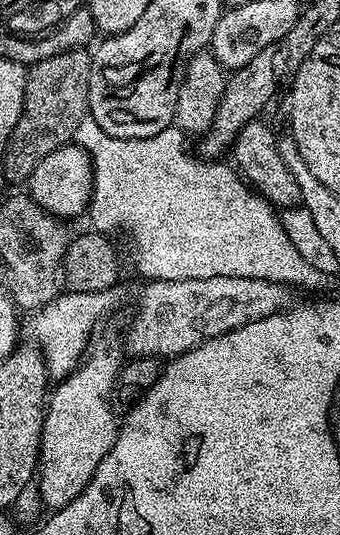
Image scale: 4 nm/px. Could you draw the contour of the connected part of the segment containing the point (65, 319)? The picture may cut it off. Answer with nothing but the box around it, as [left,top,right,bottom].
[25,289,119,380]

